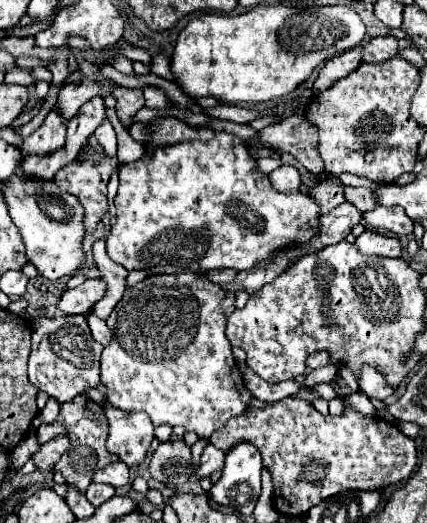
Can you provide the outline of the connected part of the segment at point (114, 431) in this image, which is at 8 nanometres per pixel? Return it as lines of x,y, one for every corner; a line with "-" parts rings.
99,383
97,391
105,395
105,415
109,419
107,449
117,453
127,465
137,465
145,459
153,441
153,423
145,413
125,413
107,403
105,385

